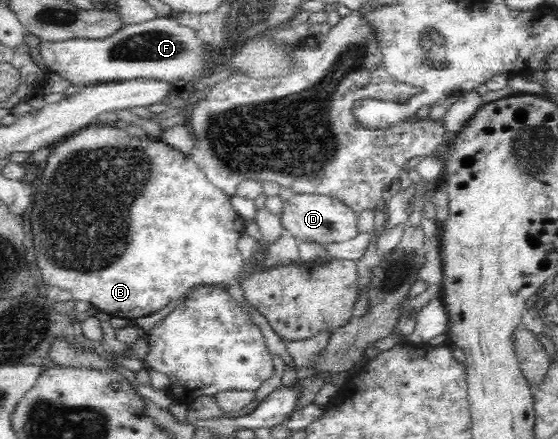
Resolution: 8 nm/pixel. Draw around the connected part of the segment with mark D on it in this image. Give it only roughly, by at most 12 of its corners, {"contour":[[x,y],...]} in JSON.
{"contour":[[294,194],[283,228],[298,240],[342,243],[358,213],[342,200]]}

